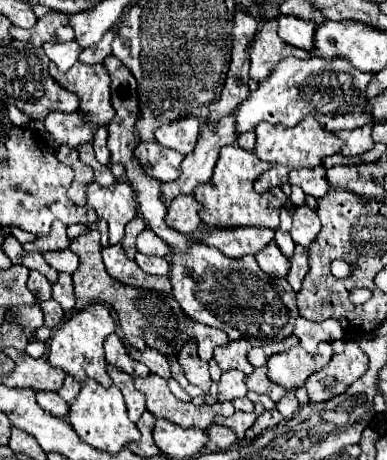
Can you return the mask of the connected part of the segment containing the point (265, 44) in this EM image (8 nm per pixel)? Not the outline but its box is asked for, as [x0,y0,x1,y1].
[250,20,312,82]

